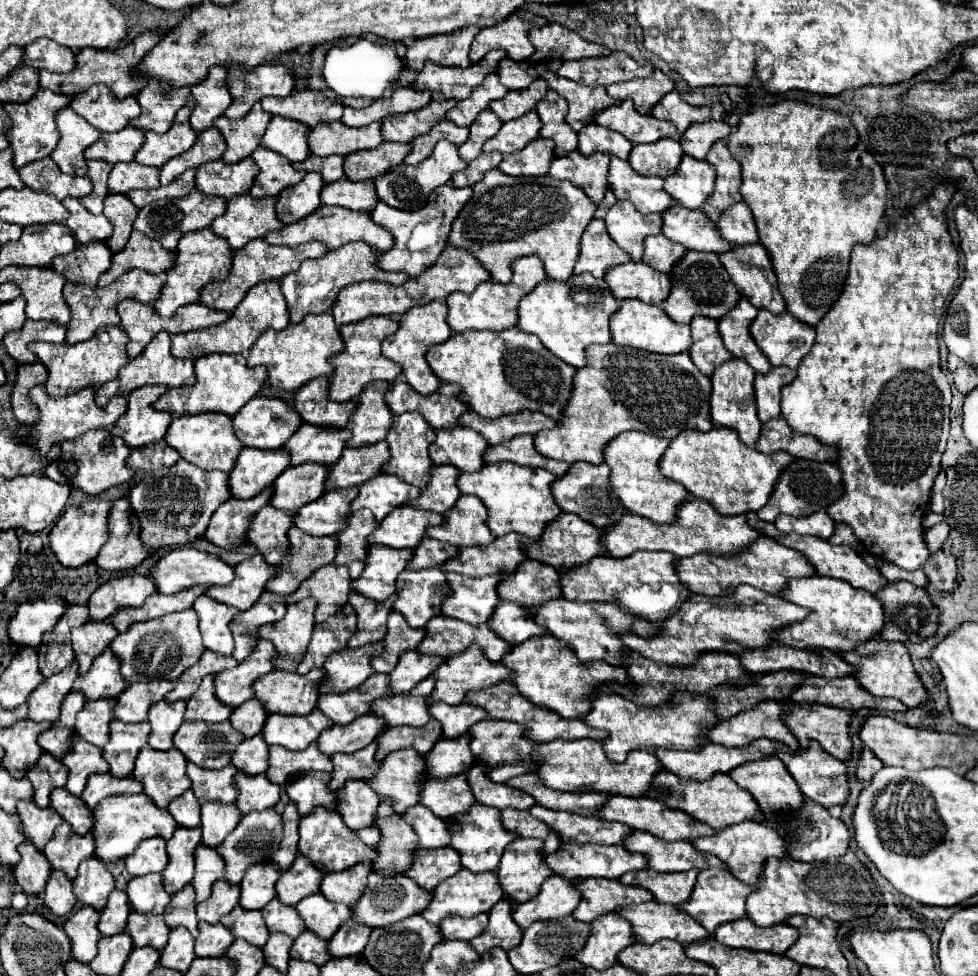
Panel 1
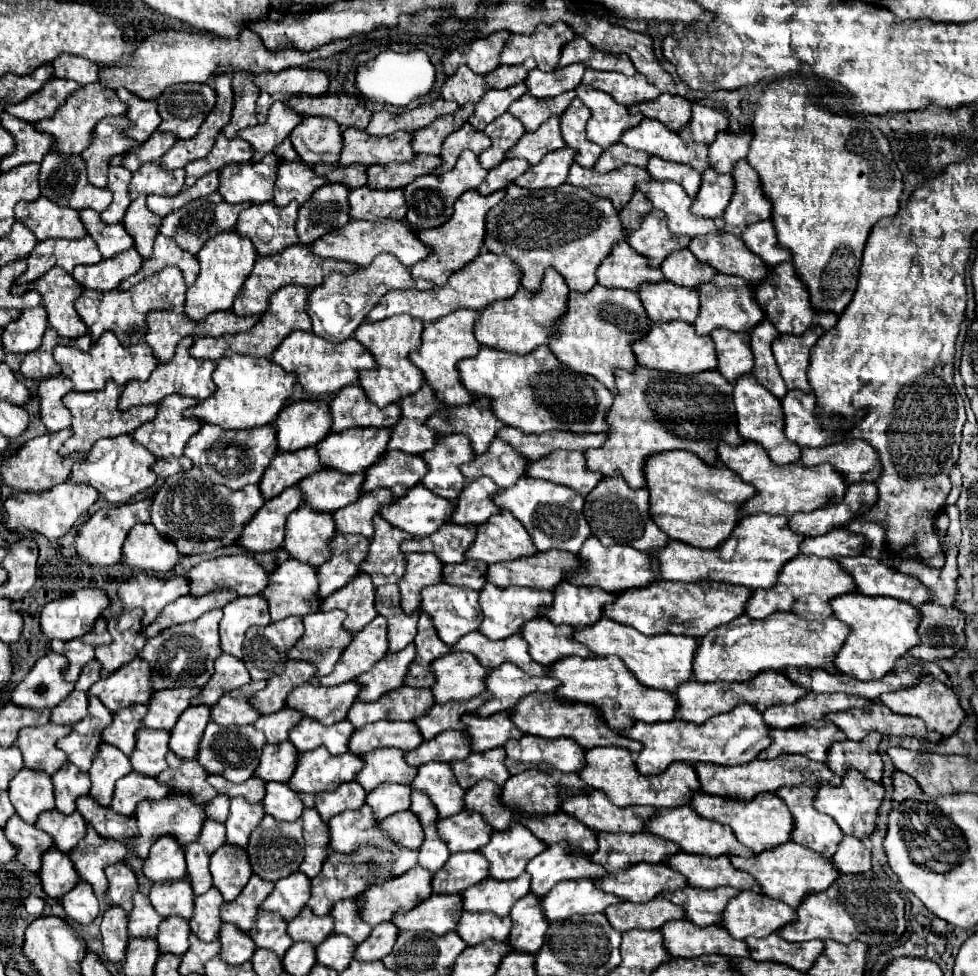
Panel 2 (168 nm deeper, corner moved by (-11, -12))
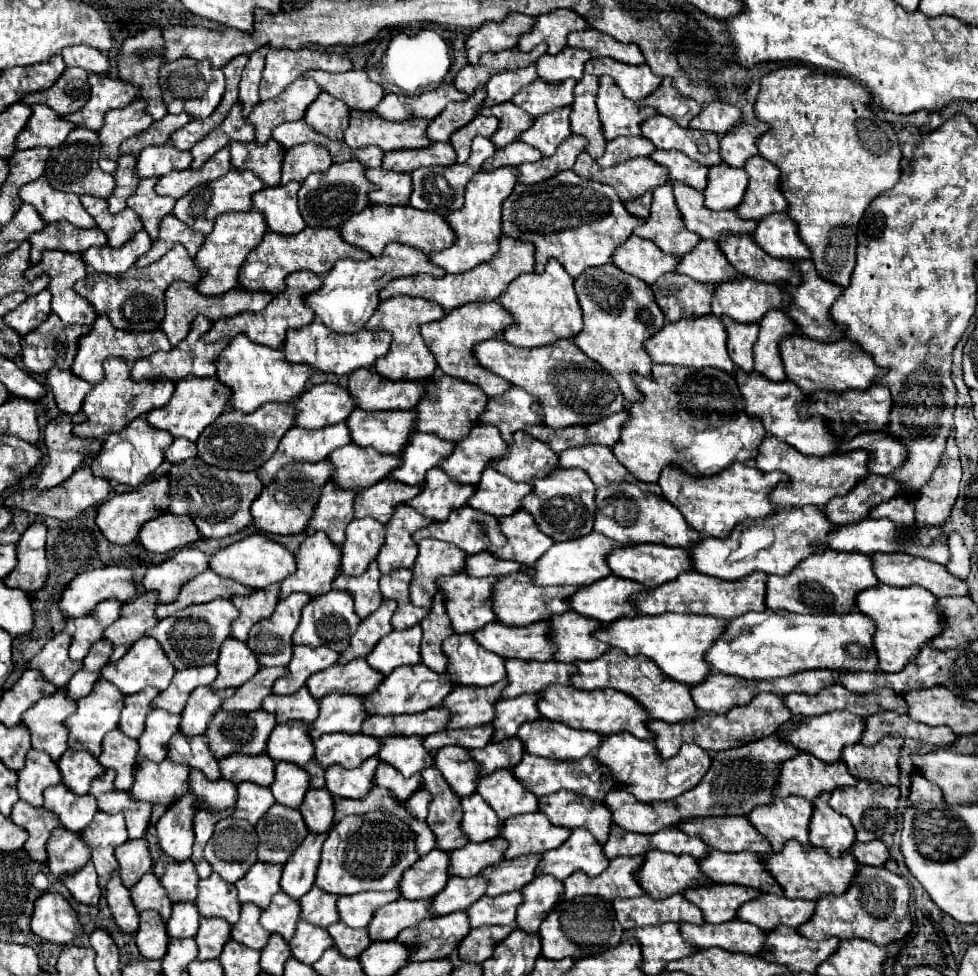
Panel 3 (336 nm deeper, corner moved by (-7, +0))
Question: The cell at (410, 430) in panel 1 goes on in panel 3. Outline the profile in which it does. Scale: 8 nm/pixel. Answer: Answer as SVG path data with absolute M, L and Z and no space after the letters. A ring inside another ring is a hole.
M478 424L472 428L466 440L458 442L458 450L454 450L454 456L450 456L450 460L444 460L440 468L448 476L476 486L484 468L490 462L504 458L506 454L508 444L500 438L500 430L490 424Z

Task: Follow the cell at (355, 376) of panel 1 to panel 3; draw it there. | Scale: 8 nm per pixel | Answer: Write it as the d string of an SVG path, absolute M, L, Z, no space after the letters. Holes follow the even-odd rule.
M392 296L392 298L384 300L378 306L378 312L374 312L374 316L366 324L368 330L392 332L392 346L390 346L388 354L376 362L374 370L386 374L390 380L426 380L426 378L434 376L436 360L434 360L434 354L424 344L420 326L442 320L444 314L446 312L442 308L438 308L438 304L434 300L412 298L412 296Z

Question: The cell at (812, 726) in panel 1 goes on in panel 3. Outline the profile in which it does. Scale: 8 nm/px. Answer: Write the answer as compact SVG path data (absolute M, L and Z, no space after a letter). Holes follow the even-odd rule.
M886 736L874 748L864 744L854 744L844 748L842 760L848 764L850 774L858 780L878 782L884 786L898 786L898 756L904 746L904 740L898 736Z

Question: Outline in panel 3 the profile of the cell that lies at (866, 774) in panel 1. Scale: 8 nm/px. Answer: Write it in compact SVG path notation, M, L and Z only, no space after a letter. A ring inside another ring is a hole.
M914 774L914 776L912 776L910 802L912 802L914 806L926 804L926 802L940 804L940 802L944 802L944 796L942 796L942 790L940 790L936 784L932 784L930 780L926 780L922 774Z

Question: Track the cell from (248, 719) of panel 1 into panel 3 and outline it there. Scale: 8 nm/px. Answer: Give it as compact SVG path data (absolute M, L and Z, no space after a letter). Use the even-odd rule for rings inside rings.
M306 686L298 690L294 696L270 694L264 698L262 708L266 712L274 712L276 722L314 722L318 718L318 700L310 696Z

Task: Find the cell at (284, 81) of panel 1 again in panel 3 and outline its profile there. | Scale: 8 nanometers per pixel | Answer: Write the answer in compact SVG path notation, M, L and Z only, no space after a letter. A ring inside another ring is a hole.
M270 50L266 56L266 68L260 82L260 100L276 98L286 86L300 78L308 70L346 72L352 68L348 56L318 52L318 50Z

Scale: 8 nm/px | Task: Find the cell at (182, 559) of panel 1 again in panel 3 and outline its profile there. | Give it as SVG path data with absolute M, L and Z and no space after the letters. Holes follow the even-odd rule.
M252 534L240 542L230 544L228 548L216 552L210 560L210 568L224 578L232 578L242 584L250 584L252 588L266 588L274 582L286 580L290 576L290 572L294 574L296 572L296 558L280 542L274 542L262 534Z

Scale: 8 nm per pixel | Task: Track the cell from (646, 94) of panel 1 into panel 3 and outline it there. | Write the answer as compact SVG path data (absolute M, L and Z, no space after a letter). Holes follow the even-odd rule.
M664 78L660 88L656 92L652 92L646 100L640 100L638 104L640 106L654 106L660 114L672 118L682 128L688 128L690 120L694 116L698 116L700 110L702 110L700 104L696 104L694 100L684 98L682 94L678 94L678 90L672 86L670 78Z

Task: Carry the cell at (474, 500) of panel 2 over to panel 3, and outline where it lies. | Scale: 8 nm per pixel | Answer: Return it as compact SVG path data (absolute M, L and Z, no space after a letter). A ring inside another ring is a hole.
M486 468L478 484L478 492L470 498L470 506L492 516L512 516L522 508L522 498L534 490L532 484L514 482L494 468Z

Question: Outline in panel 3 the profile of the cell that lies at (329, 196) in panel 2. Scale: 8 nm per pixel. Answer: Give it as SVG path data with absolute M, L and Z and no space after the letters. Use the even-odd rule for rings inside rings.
M348 160L342 164L332 164L322 174L310 174L298 192L298 206L308 226L340 226L350 216L372 206L368 192L374 190L374 184L366 178L366 168L358 160Z

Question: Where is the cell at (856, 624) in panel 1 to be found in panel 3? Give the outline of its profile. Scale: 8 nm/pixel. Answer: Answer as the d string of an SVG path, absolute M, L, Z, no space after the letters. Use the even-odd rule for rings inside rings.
M878 586L858 594L856 606L862 614L870 616L878 630L874 636L874 648L878 652L878 670L882 672L900 672L908 662L912 662L924 644L944 632L944 610L938 604L938 598L922 586Z

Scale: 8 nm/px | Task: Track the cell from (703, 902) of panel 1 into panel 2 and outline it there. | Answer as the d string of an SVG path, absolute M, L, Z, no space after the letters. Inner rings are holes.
M742 890L730 898L720 926L724 926L730 936L742 940L746 936L764 938L790 920L794 920L794 908L764 894Z

